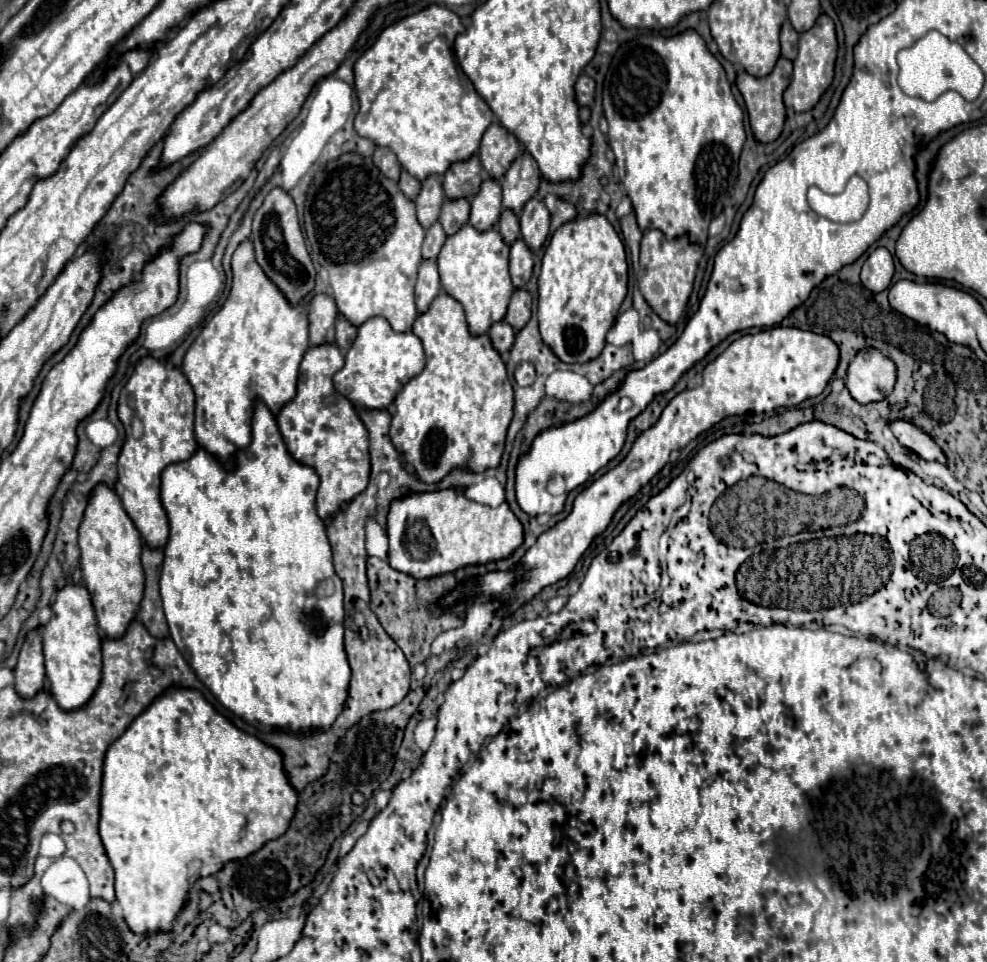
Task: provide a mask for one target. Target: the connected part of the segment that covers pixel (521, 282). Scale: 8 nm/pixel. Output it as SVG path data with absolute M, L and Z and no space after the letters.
M518 239L512 247L510 247L510 275L512 275L512 283L516 289L526 287L526 283L532 277L532 253L530 249L524 245L522 239Z

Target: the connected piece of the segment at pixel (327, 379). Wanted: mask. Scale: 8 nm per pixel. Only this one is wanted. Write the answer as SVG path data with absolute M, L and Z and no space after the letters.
M336 345L310 347L302 359L298 375L298 393L278 413L278 429L284 437L288 453L302 465L312 467L320 477L316 497L318 515L332 517L340 505L358 497L370 479L368 431L356 415L352 403L332 385L332 373L344 367L344 357Z

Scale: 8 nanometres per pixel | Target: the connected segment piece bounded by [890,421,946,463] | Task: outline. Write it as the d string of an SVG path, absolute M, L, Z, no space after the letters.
M894 421L890 423L892 433L898 437L898 441L908 447L910 451L918 453L920 457L924 457L926 461L938 461L938 463L946 463L942 449L932 441L930 435L926 435L922 429L914 427L908 421Z

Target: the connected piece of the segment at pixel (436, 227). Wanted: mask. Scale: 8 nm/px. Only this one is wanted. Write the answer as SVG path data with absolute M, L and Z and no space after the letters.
M434 223L428 231L426 231L426 239L424 239L424 245L422 245L422 259L430 259L434 261L442 249L446 241L446 233L442 229L440 223Z

